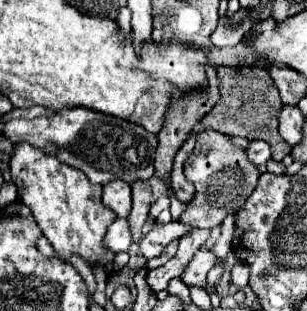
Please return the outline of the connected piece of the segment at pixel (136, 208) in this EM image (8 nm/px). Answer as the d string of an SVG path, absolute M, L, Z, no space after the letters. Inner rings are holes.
M135 181L131 183L133 189L133 209L127 217L131 233L133 233L133 243L139 243L143 233L141 227L149 215L149 207L151 207L151 187L147 181Z

